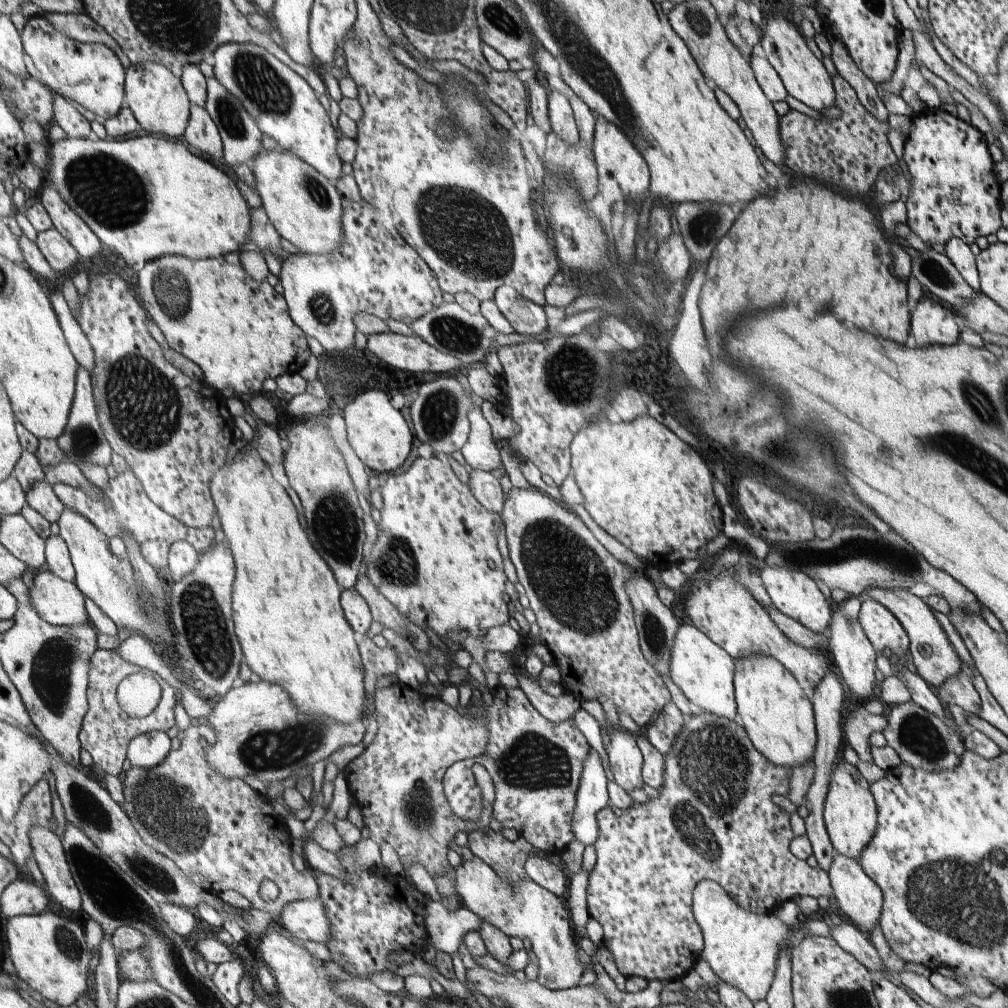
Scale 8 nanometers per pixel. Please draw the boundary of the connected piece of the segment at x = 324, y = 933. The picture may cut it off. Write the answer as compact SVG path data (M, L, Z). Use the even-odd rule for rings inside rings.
M320 897L288 903L280 912L279 921L285 930L296 938L325 944L331 936L331 920Z

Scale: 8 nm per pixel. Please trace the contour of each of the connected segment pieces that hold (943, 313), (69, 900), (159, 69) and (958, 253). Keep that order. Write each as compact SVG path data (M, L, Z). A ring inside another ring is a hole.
M930 297L919 301L911 314L910 330L918 348L956 344L960 340L961 329L955 312Z
M42 826L30 832L32 852L55 902L72 912L80 910L82 895L74 882L61 841L55 833Z
M156 62L130 64L127 70L127 99L125 104L132 111L134 118L148 134L166 134L170 138L181 138L187 130L191 114L191 102L180 82L179 77Z
M951 238L946 244L946 256L956 266L960 276L974 288L980 290L980 278L976 266L976 256L970 250L970 245L960 238Z

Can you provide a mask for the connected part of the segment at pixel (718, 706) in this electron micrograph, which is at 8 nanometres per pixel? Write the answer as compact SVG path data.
M683 624L678 627L674 644L671 648L670 678L682 690L684 696L703 712L732 720L738 711L735 701L735 661L725 648L720 648L715 641L700 632L696 625Z

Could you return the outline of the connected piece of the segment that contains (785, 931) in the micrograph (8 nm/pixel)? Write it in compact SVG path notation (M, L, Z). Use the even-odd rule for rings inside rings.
M708 879L695 888L694 915L703 930L704 948L700 955L710 964L714 975L742 990L753 1003L767 998L780 947L786 946L792 932L789 926L780 922L774 912L756 914L744 910L725 888Z

